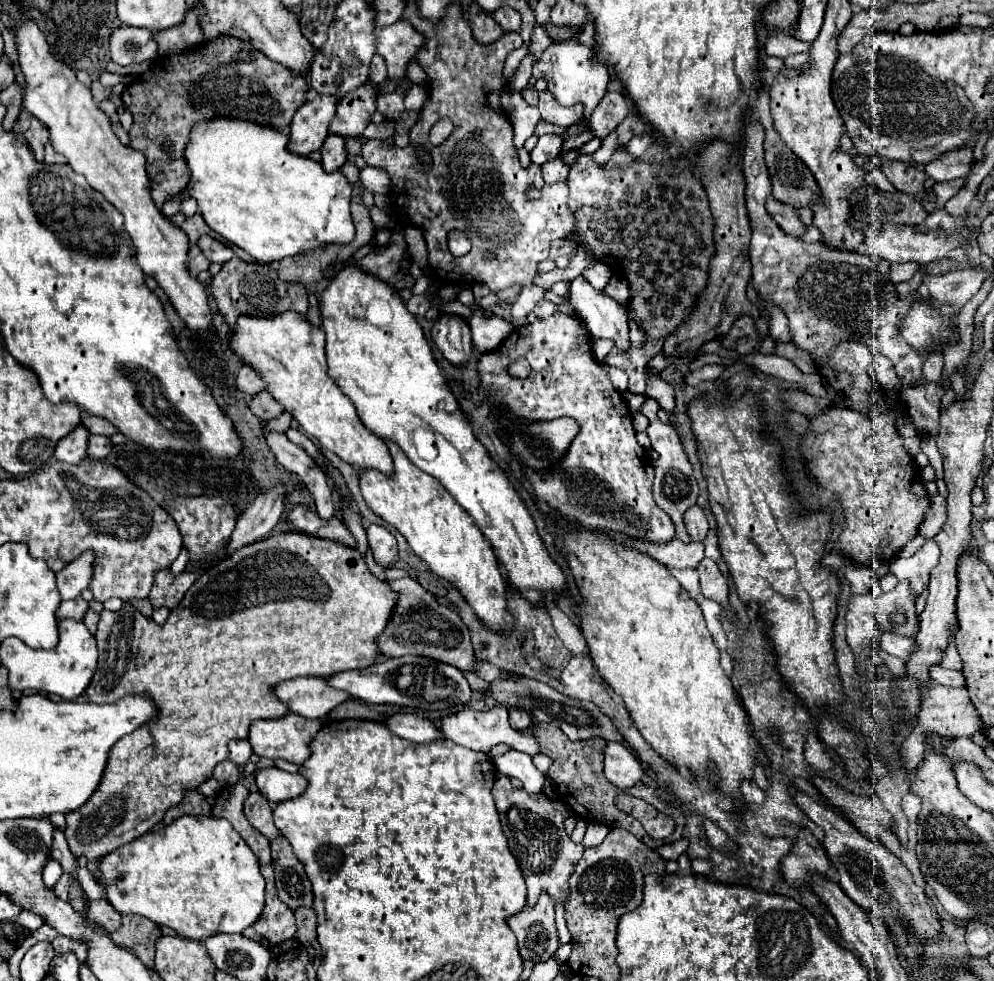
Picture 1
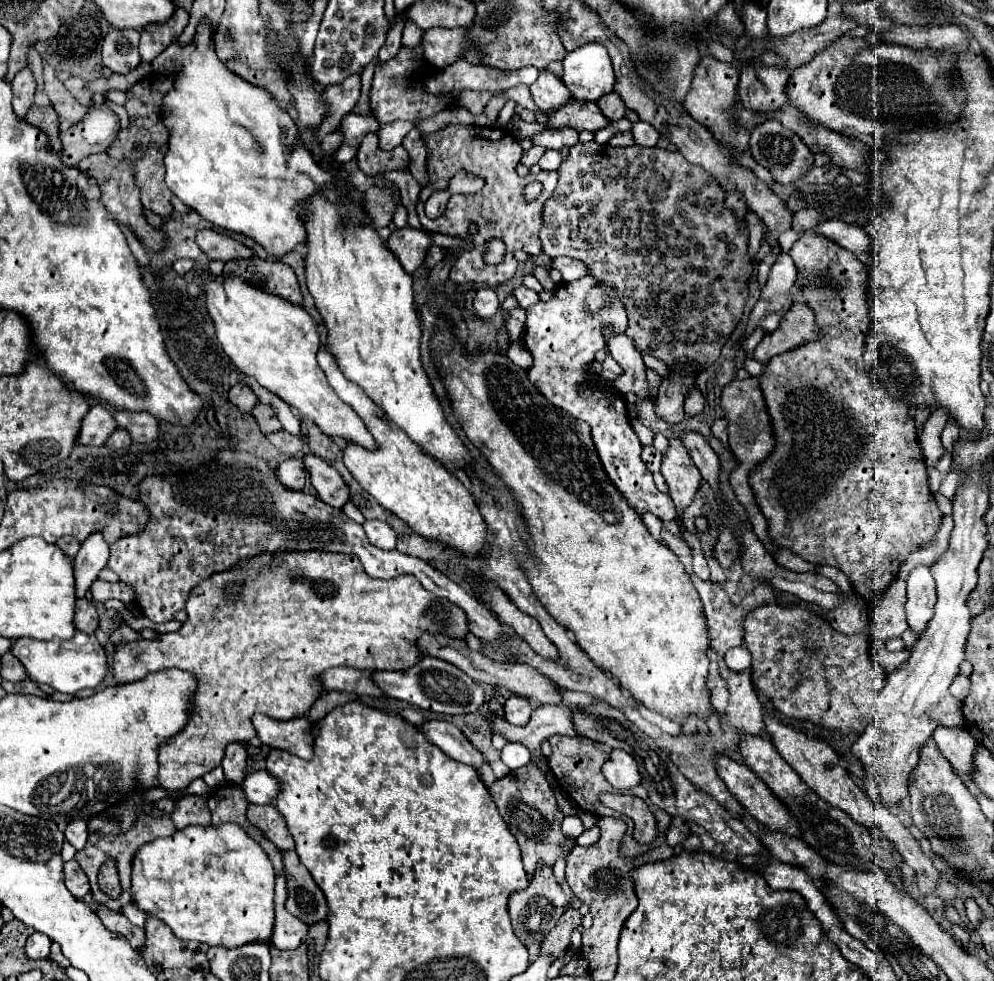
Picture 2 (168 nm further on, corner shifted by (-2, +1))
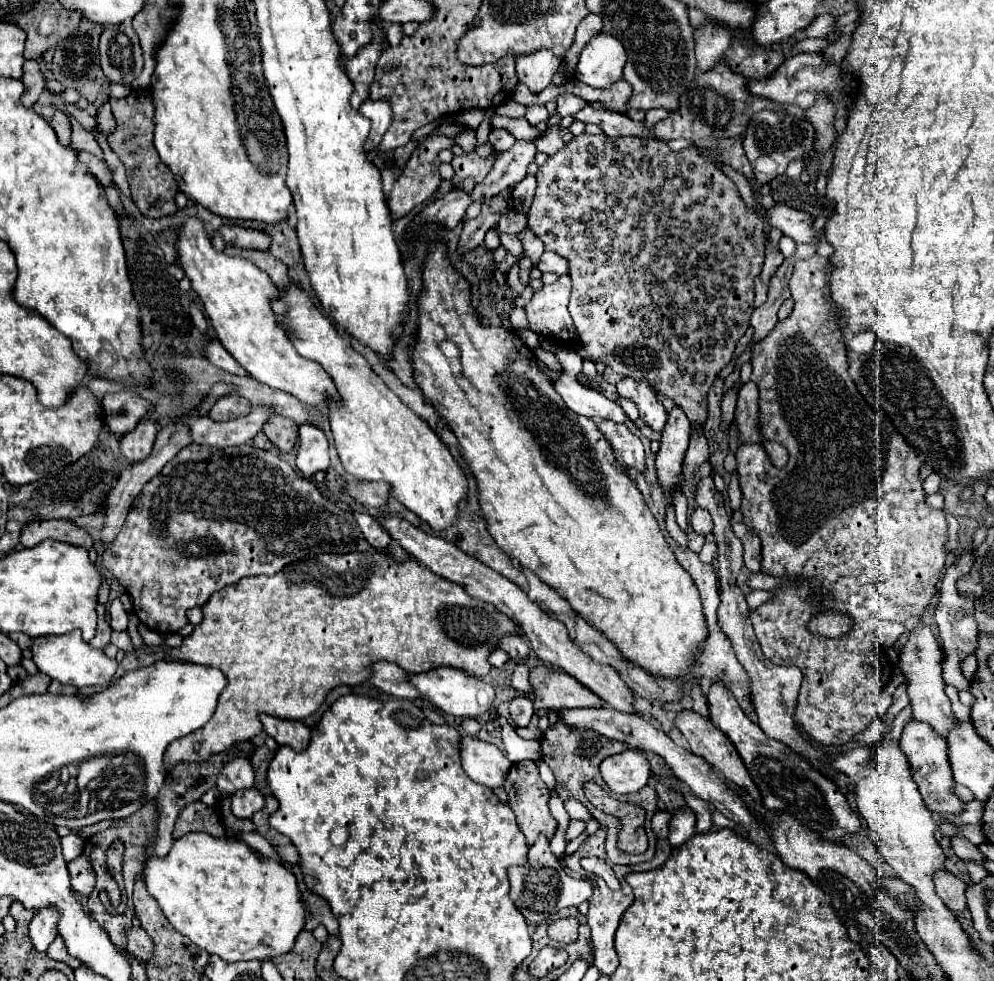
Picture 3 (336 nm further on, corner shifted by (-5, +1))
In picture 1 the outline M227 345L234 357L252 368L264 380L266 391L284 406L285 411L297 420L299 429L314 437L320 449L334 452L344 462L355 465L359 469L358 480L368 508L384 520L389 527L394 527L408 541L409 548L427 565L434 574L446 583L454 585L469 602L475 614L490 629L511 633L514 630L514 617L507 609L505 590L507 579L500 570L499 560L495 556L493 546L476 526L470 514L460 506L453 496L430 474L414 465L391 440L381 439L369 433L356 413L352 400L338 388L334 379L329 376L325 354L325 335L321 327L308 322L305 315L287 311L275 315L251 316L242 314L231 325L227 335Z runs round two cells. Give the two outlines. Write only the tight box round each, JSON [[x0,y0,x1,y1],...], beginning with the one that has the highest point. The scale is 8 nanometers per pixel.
[[227,311,393,476],[358,439,514,633]]

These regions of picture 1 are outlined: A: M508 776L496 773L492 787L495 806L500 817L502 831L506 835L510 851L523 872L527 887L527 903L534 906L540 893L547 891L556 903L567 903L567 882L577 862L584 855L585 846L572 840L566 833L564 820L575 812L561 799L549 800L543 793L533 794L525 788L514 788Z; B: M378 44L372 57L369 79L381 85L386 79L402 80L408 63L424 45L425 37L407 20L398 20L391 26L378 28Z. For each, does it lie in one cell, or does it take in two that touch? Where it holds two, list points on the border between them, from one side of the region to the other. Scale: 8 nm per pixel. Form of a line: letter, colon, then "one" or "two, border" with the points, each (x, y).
A: one
B: two, border (376, 53), (385, 61), (387, 78)

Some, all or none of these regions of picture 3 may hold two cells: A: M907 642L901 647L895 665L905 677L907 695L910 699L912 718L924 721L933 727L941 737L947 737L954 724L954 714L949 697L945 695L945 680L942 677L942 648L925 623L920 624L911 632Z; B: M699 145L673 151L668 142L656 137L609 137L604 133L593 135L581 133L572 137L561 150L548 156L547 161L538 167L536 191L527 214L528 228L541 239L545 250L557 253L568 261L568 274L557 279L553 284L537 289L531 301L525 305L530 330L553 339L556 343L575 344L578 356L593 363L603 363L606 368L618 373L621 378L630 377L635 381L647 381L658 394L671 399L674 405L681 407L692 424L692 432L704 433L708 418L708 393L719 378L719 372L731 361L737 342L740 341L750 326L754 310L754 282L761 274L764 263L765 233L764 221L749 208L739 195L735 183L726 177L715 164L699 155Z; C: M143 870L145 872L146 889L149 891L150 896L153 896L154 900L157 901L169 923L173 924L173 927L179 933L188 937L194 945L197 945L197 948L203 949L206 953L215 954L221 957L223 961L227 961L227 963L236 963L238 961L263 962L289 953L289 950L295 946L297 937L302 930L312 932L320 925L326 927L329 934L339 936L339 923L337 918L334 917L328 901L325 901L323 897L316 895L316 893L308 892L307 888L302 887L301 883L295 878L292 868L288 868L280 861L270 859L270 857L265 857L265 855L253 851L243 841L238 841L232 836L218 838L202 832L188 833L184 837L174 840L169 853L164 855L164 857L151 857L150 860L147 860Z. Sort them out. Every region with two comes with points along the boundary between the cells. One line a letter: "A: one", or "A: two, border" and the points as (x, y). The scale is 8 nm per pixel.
A: one
B: two, border (568, 273), (571, 281), (571, 291), (567, 310), (576, 332), (577, 341), (574, 343)
C: two, border (301, 886), (301, 899), (305, 915), (304, 929)

